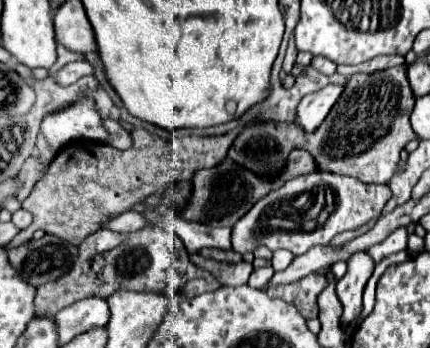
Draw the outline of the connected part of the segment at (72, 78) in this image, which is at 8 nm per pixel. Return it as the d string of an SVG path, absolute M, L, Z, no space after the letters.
M75 61L75 63L69 63L63 69L59 69L53 75L53 81L57 81L57 85L71 85L83 75L93 75L93 67L87 61Z

